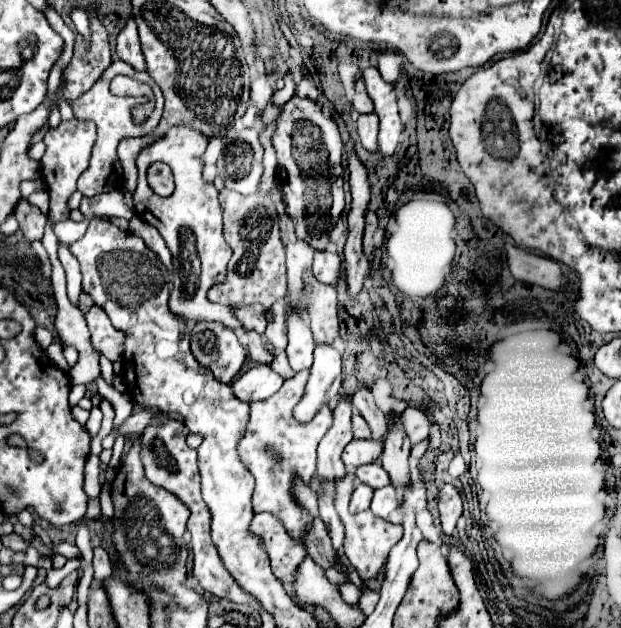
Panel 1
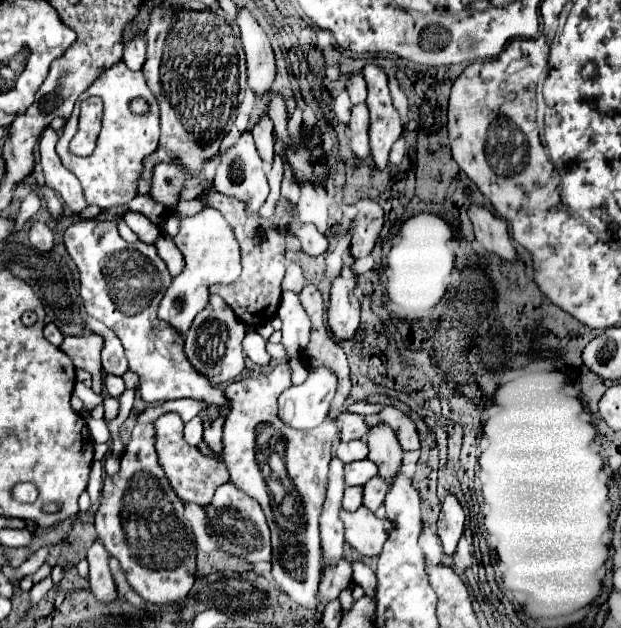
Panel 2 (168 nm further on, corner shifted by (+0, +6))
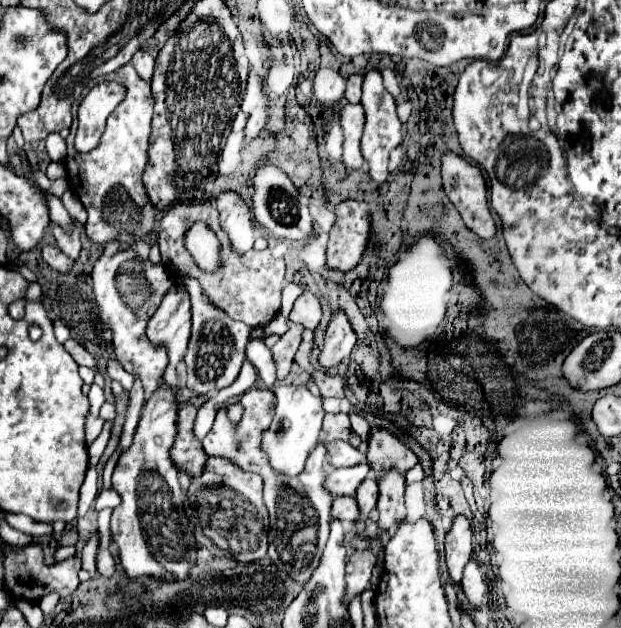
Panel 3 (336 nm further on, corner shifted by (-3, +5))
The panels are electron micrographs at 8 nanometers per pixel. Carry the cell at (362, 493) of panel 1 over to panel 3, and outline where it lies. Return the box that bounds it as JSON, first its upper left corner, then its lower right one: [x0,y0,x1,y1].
[331,497,359,523]

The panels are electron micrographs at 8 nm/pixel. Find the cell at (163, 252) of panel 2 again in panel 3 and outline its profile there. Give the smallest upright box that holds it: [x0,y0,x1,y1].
[177,275,251,395]

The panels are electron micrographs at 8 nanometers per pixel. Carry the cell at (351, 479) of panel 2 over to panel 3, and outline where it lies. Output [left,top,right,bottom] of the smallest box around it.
[325,463,369,497]

